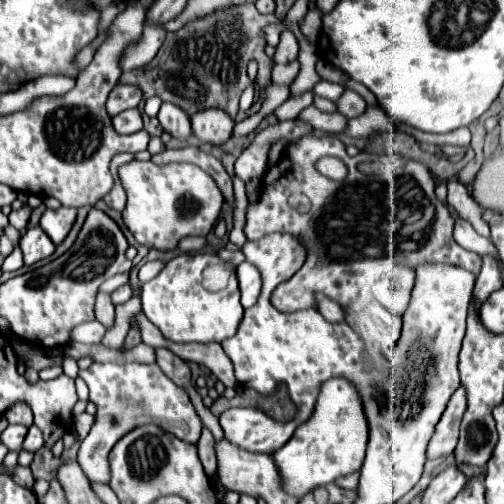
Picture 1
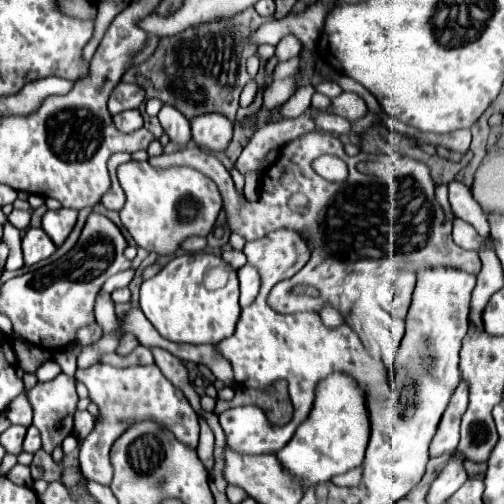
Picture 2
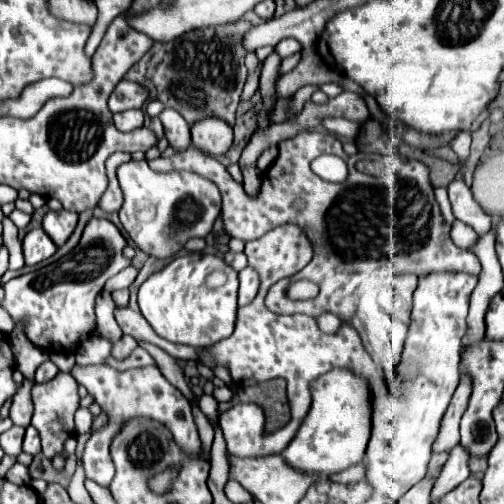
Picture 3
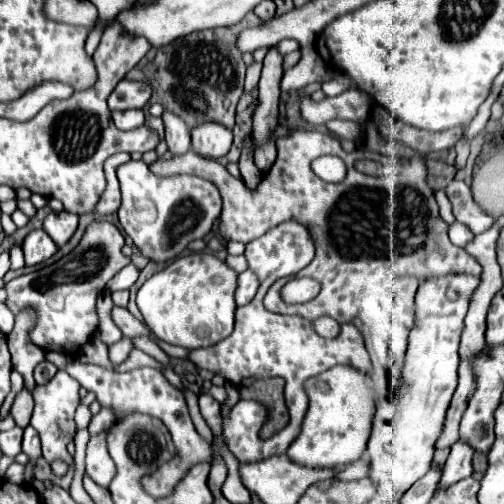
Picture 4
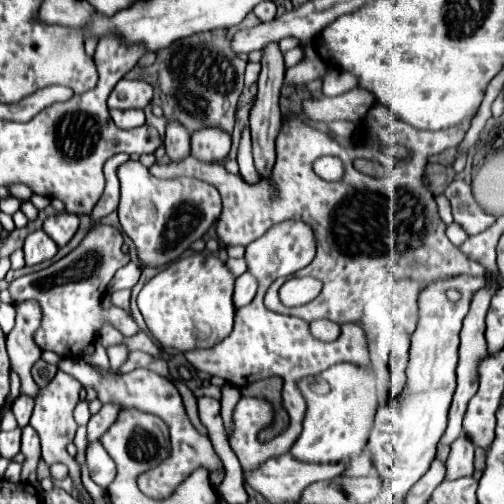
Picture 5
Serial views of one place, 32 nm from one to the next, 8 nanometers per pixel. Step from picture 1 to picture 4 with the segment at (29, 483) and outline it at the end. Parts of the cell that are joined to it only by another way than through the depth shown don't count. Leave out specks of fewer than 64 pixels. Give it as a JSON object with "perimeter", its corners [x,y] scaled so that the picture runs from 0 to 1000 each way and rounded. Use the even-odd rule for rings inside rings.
{"perimeter":[[[28,917],[16,933],[12,933],[12,948],[24,956],[24,960],[48,960],[52,956],[52,944],[48,944],[48,925]]]}

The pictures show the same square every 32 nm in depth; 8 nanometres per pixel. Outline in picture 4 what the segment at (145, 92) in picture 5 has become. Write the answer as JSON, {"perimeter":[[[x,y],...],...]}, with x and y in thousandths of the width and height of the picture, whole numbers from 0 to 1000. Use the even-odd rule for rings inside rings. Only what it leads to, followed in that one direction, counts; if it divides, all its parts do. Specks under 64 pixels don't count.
{"perimeter":[[[238,159],[226,183],[214,194],[214,214],[226,218],[258,218],[258,214],[286,214],[286,206],[298,198],[298,171],[286,163],[258,163]]]}

